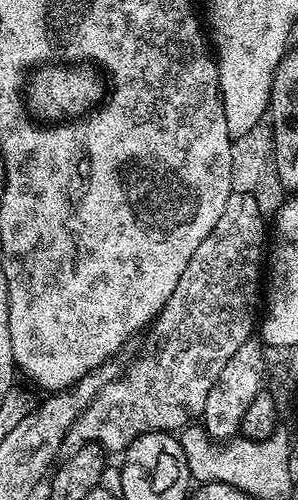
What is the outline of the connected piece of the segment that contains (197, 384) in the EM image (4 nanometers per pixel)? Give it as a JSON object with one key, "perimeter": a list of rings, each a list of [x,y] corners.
{"perimeter":[[[233,192],[230,195],[230,199],[226,199],[226,208],[222,211],[222,219],[218,219],[218,223],[214,223],[214,231],[210,231],[210,235],[206,235],[206,239],[202,239],[202,243],[198,243],[198,251],[194,251],[194,255],[190,255],[190,263],[186,263],[186,271],[182,271],[182,279],[178,279],[178,287],[174,287],[170,299],[166,299],[162,311],[156,316],[155,321],[152,322],[150,332],[147,334],[147,336],[149,335],[148,342],[145,343],[144,350],[140,353],[140,358],[129,369],[125,368],[115,381],[101,387],[97,397],[89,403],[80,418],[76,420],[75,425],[72,425],[68,430],[62,446],[65,454],[69,455],[74,451],[78,451],[82,443],[95,443],[109,454],[117,453],[117,455],[120,455],[142,435],[179,431],[193,424],[201,416],[203,409],[206,407],[206,397],[210,395],[210,389],[214,386],[218,375],[221,374],[226,363],[233,358],[234,353],[238,351],[238,347],[242,346],[242,343],[246,343],[257,328],[258,306],[261,304],[260,272],[264,269],[264,227],[266,227],[266,221],[262,217],[261,212],[258,211],[258,203],[255,202],[254,195]]]}

